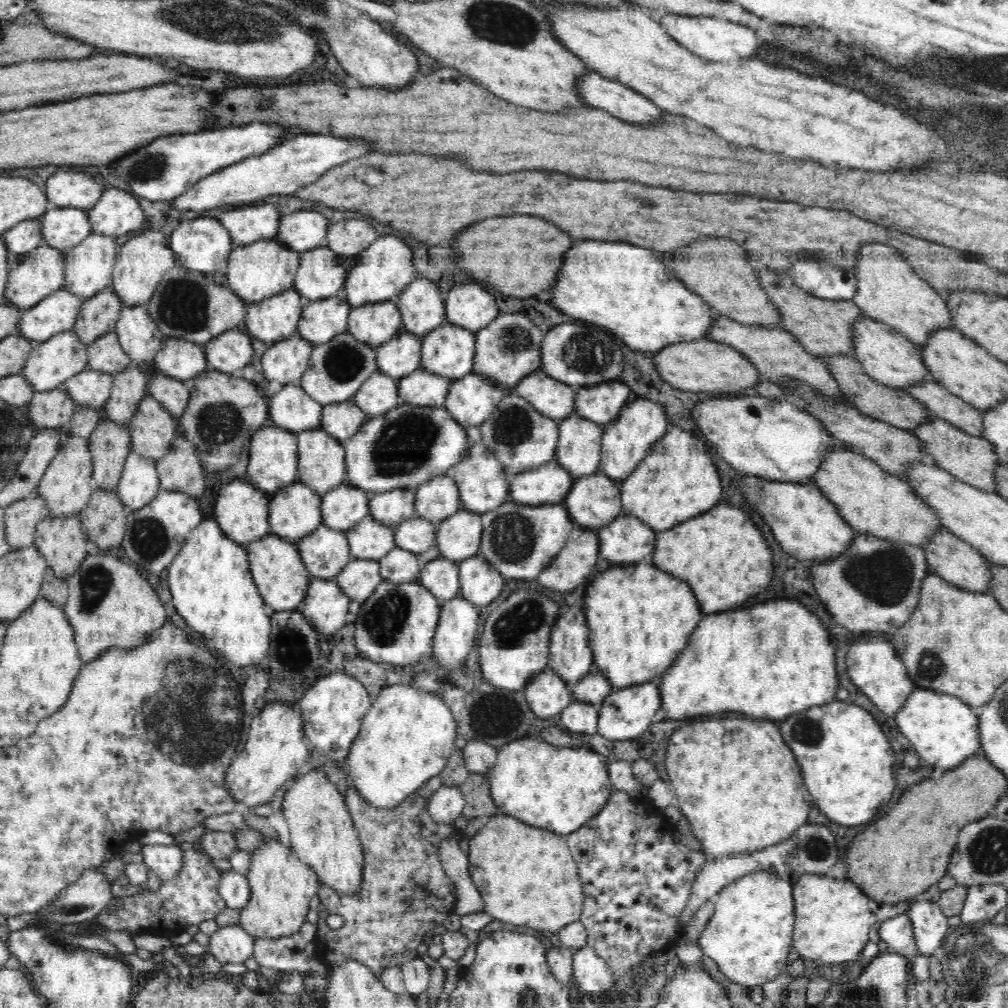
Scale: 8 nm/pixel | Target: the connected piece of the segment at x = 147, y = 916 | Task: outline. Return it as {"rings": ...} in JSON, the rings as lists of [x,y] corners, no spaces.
{"rings":[[[197,845],[183,847],[182,870],[178,876],[164,880],[157,893],[151,893],[143,886],[143,892],[123,899],[118,911],[103,910],[97,921],[102,930],[130,931],[138,935],[160,935],[166,938],[184,931],[186,927],[197,924],[224,911],[226,902],[218,893],[221,872],[211,865],[212,858]]]}

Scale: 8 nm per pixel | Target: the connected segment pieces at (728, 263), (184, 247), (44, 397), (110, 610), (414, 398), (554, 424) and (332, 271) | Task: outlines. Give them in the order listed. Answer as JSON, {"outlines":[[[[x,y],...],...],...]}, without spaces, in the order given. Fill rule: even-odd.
{"outlines":[[[[702,238],[688,248],[678,248],[674,252],[674,272],[692,293],[704,298],[716,317],[728,317],[740,324],[781,328],[780,312],[762,289],[752,266],[746,262],[740,244],[724,238]]],[[[196,216],[196,220],[186,220],[184,224],[178,224],[178,228],[170,235],[168,244],[176,255],[176,263],[186,267],[191,271],[203,272],[211,275],[215,270],[220,270],[227,266],[227,260],[234,247],[230,233],[226,227],[220,223],[219,219]]],[[[56,387],[49,391],[35,391],[28,402],[31,424],[39,429],[66,430],[76,408],[68,392]]],[[[98,551],[86,556],[78,570],[66,578],[68,600],[63,609],[74,629],[74,642],[83,664],[114,647],[129,649],[147,643],[168,615],[143,572],[127,560]]],[[[417,368],[408,375],[398,379],[398,396],[401,404],[442,406],[448,396],[452,380],[444,376]]],[[[512,394],[500,400],[497,410],[480,425],[482,443],[492,451],[508,474],[518,474],[554,461],[558,446],[558,422],[543,416],[536,408]]],[[[326,245],[300,254],[294,290],[306,302],[337,297],[343,292],[349,269]]]]}

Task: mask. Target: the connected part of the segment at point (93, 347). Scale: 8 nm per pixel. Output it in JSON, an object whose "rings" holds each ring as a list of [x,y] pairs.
{"rings":[[[116,331],[100,336],[98,340],[88,344],[87,350],[87,366],[94,370],[114,375],[132,364],[130,356],[123,352],[119,344]]]}

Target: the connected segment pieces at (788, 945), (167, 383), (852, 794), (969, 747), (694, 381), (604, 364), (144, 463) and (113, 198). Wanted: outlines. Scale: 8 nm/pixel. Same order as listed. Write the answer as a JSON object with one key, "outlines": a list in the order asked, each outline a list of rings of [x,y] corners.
{"outlines":[[[[756,871],[741,876],[728,884],[715,897],[715,912],[706,928],[702,930],[698,944],[703,953],[711,958],[722,974],[732,982],[748,988],[774,980],[787,966],[788,953],[793,949],[793,930],[795,925],[795,905],[792,900],[792,884],[769,872]]],[[[164,374],[149,381],[147,394],[154,397],[174,418],[186,411],[190,398],[189,383]]],[[[830,702],[818,708],[810,708],[806,712],[796,712],[794,716],[780,720],[780,732],[802,768],[804,782],[814,798],[814,804],[830,820],[844,826],[856,826],[864,822],[867,824],[880,812],[882,806],[890,802],[896,788],[896,778],[894,778],[896,758],[894,752],[890,750],[890,744],[882,728],[864,708],[844,702]]],[[[916,687],[894,718],[899,731],[908,738],[920,758],[934,764],[934,768],[938,766],[944,769],[945,772],[978,755],[982,748],[978,712],[957,696]]],[[[710,339],[687,341],[686,344],[672,344],[658,356],[658,372],[664,382],[692,392],[704,395],[714,392],[741,392],[745,388],[758,386],[758,369],[750,359],[730,346],[716,343]]],[[[558,324],[544,334],[541,344],[541,368],[548,376],[570,385],[576,392],[582,387],[618,380],[624,370],[624,354],[604,332],[586,324]]],[[[131,452],[115,490],[124,503],[126,514],[150,504],[161,490],[155,460]]],[[[118,188],[104,190],[98,202],[86,211],[92,232],[116,238],[122,234],[132,235],[138,232],[144,222],[144,211],[137,197]]]]}

